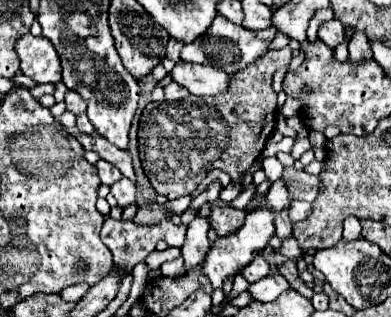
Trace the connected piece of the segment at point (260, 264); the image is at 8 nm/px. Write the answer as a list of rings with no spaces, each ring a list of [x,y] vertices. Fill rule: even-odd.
[[[260,254],[260,256],[256,256],[256,260],[252,260],[252,264],[248,264],[248,268],[244,268],[242,276],[252,284],[252,282],[268,276],[268,272],[270,272],[270,266],[268,266],[268,262],[264,260],[264,256]]]

